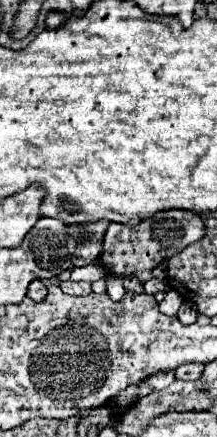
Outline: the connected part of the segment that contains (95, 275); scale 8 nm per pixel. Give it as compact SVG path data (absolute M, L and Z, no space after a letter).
M95 262L95 264L87 264L85 268L75 268L71 272L71 280L87 280L87 282L95 282L99 278L103 278L107 272L103 268L103 264Z

